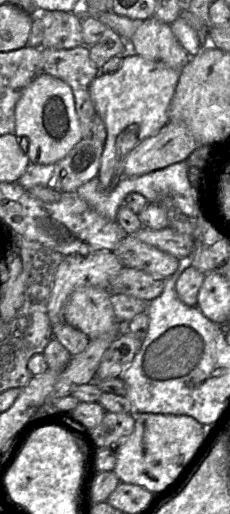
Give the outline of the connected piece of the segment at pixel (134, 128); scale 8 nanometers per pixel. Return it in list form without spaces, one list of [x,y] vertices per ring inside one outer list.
[[[138,54],[125,56],[121,68],[109,75],[98,75],[89,92],[95,112],[104,121],[107,138],[98,174],[103,191],[112,191],[124,177],[127,155],[143,140],[156,135],[169,122],[169,106],[179,81],[180,71]]]

